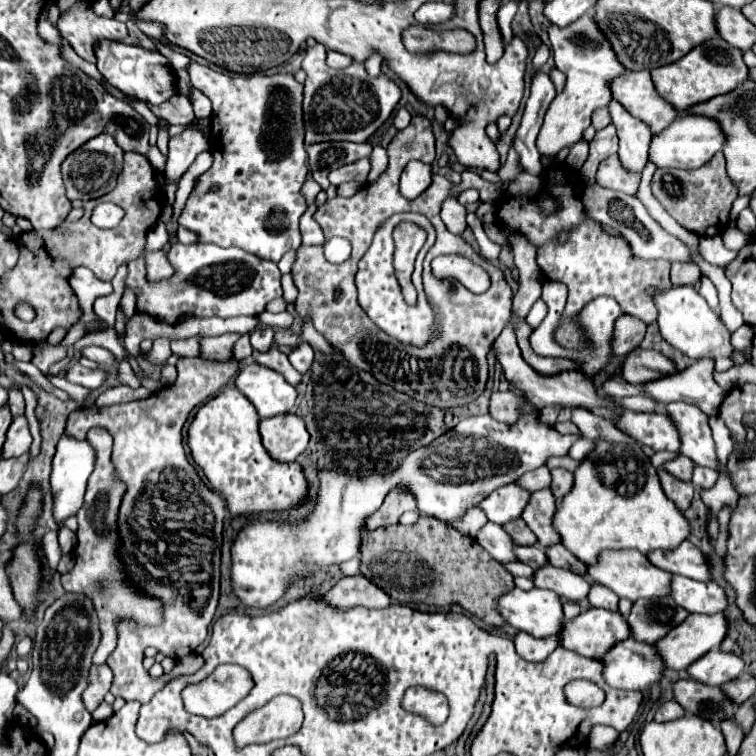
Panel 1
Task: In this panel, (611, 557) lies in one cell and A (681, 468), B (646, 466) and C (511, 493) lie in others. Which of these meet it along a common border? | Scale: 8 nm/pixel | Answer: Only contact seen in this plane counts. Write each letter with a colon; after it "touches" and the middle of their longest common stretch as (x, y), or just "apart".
A: apart
B: touches (615, 549)
C: apart

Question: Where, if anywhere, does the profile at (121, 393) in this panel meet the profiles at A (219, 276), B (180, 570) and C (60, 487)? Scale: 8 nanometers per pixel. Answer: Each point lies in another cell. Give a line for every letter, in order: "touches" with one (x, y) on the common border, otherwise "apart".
A: apart
B: touches (123, 402)
C: apart

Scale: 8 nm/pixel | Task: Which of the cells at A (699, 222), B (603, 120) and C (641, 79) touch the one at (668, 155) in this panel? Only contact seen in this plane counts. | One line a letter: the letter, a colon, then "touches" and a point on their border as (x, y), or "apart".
A: touches (689, 168)
B: apart
C: touches (667, 126)

